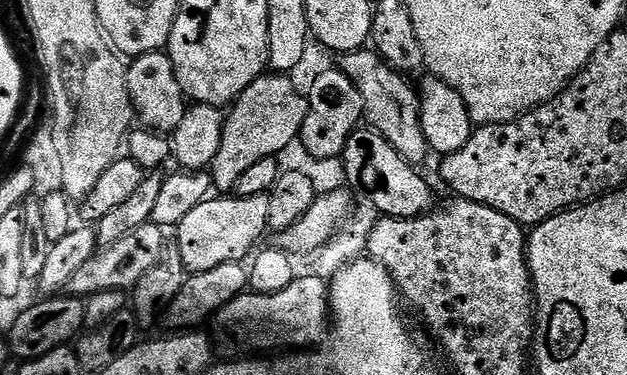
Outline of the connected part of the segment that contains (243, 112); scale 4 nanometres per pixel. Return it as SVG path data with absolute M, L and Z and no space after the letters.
M266 72L260 78L256 78L237 97L236 102L232 103L225 120L225 127L223 128L223 140L219 144L219 152L215 156L211 167L212 185L217 190L218 188L221 189L218 191L232 191L235 180L239 180L239 176L243 176L243 172L247 172L247 168L251 164L255 164L258 160L263 160L264 158L280 155L280 150L288 142L296 143L298 141L303 128L303 120L309 111L309 99L302 91L301 94L297 91L296 84L289 78L292 77L286 76L281 72Z

